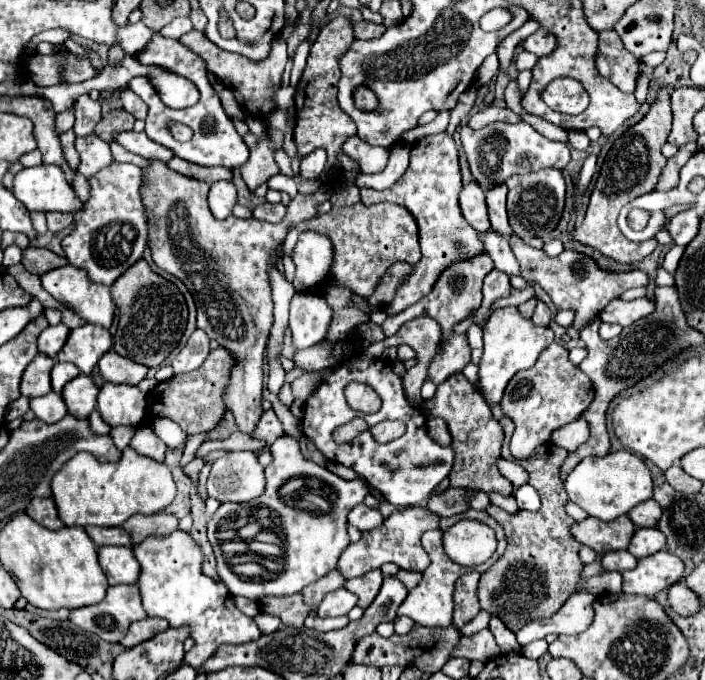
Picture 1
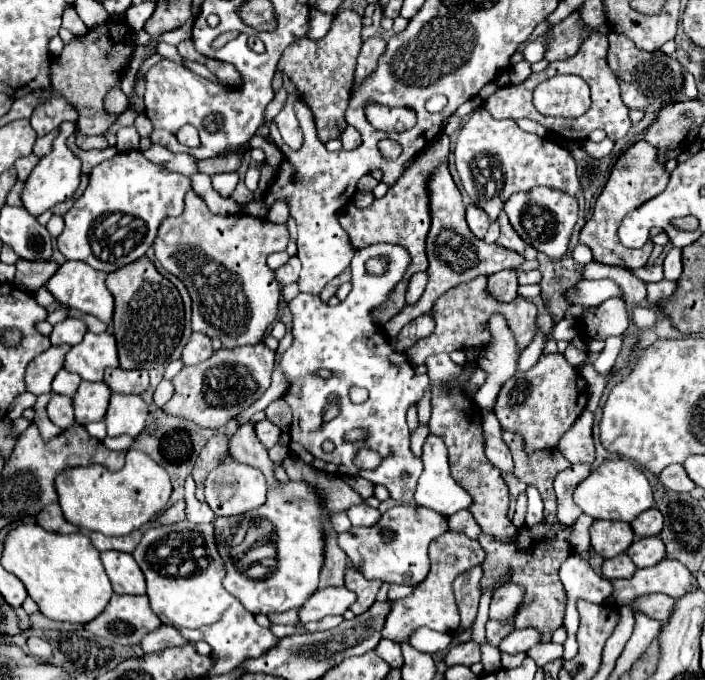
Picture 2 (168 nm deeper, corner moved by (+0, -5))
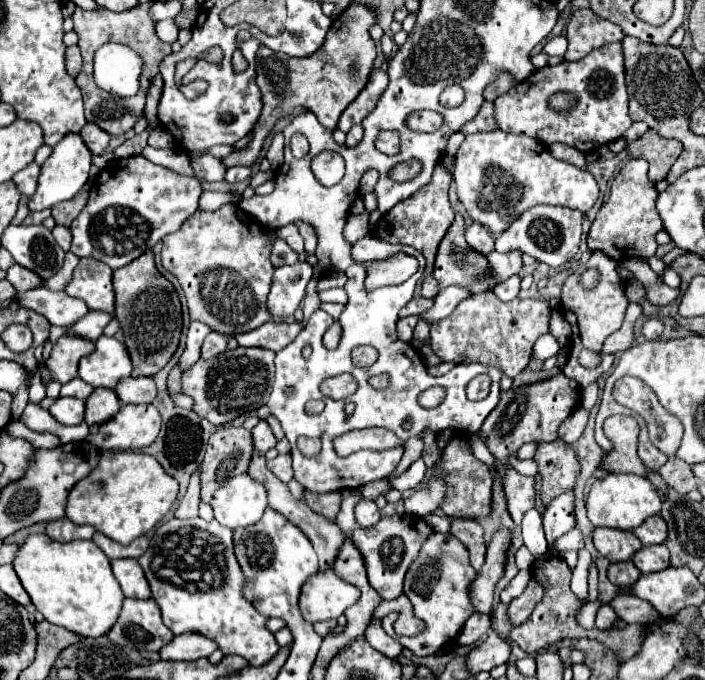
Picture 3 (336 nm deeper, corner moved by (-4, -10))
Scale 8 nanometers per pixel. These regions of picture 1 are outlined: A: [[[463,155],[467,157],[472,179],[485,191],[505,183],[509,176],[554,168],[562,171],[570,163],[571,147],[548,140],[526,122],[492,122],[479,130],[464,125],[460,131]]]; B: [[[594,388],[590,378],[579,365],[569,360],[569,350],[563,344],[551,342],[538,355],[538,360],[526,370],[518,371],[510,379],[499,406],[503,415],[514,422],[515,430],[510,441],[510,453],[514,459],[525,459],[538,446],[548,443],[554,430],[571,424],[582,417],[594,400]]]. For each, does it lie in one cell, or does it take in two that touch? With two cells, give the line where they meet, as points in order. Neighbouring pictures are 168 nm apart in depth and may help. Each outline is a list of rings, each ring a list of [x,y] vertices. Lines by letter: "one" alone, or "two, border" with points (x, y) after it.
A: one
B: one

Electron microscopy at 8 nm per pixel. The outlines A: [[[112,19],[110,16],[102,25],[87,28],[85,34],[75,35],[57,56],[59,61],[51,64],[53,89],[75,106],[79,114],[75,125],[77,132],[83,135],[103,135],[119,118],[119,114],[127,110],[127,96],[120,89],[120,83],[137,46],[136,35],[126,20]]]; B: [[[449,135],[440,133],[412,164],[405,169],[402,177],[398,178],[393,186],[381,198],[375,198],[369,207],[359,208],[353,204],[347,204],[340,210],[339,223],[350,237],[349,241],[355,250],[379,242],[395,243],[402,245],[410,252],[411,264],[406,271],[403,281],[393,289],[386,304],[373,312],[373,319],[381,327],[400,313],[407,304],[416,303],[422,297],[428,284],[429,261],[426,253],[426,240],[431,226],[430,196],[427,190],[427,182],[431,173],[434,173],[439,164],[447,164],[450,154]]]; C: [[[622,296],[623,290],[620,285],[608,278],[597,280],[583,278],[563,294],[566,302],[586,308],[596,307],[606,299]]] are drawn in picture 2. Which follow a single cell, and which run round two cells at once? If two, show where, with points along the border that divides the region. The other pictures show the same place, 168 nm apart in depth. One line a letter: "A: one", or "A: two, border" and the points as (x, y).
A: two, border (119, 88), (115, 87), (104, 98), (104, 105), (111, 112), (118, 114)
B: two, border (426, 272), (416, 272), (408, 280), (404, 293), (404, 300), (407, 303)
C: one

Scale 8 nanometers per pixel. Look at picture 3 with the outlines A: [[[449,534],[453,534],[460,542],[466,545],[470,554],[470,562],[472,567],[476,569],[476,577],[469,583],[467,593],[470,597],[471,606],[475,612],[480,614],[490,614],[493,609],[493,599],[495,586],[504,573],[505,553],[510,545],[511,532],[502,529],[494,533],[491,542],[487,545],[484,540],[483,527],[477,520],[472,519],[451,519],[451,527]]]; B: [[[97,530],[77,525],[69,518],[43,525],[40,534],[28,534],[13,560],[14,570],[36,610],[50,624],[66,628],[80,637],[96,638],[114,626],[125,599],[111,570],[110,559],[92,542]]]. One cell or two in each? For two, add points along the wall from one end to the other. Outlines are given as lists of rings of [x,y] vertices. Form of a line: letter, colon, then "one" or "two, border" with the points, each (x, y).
A: two, border (487, 545), (484, 561), (478, 571)
B: two, border (43, 531), (53, 539), (62, 542), (79, 538), (90, 540)

